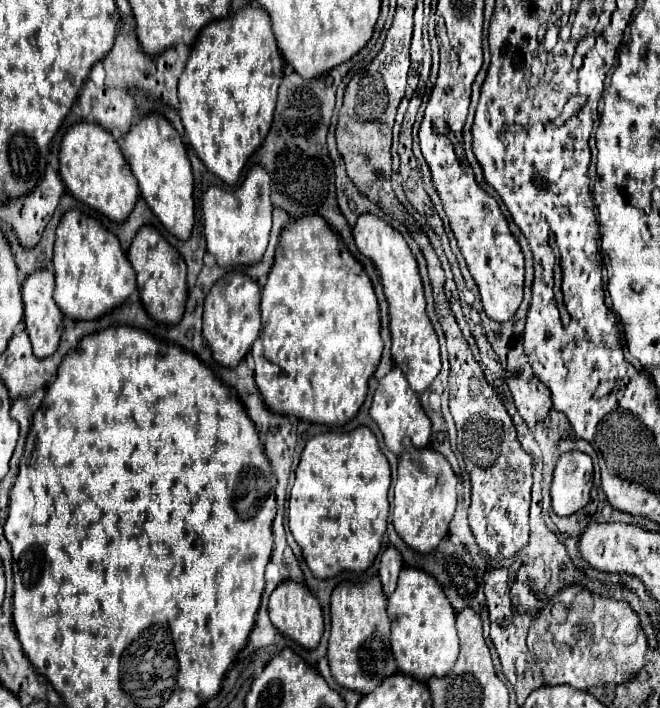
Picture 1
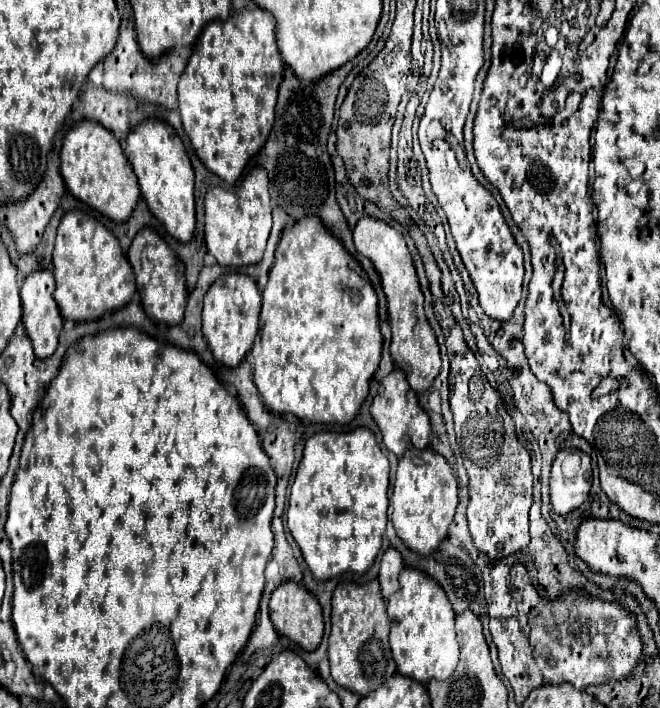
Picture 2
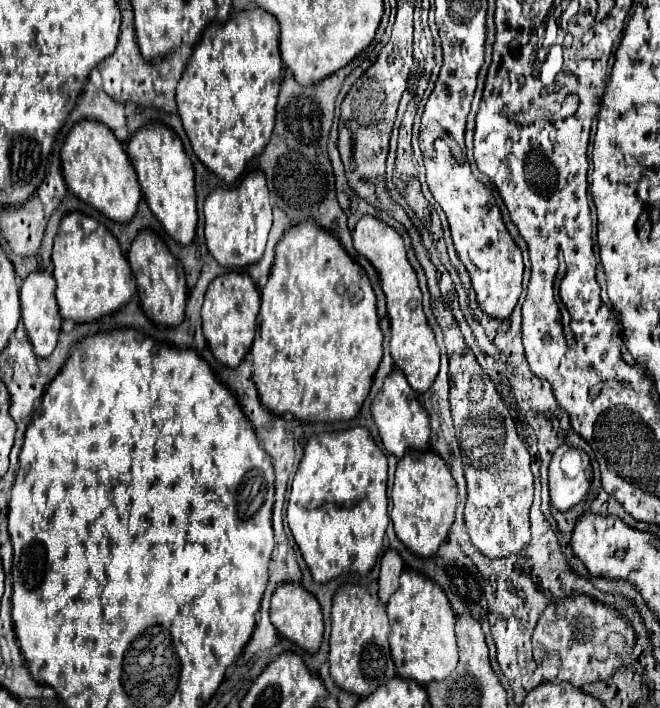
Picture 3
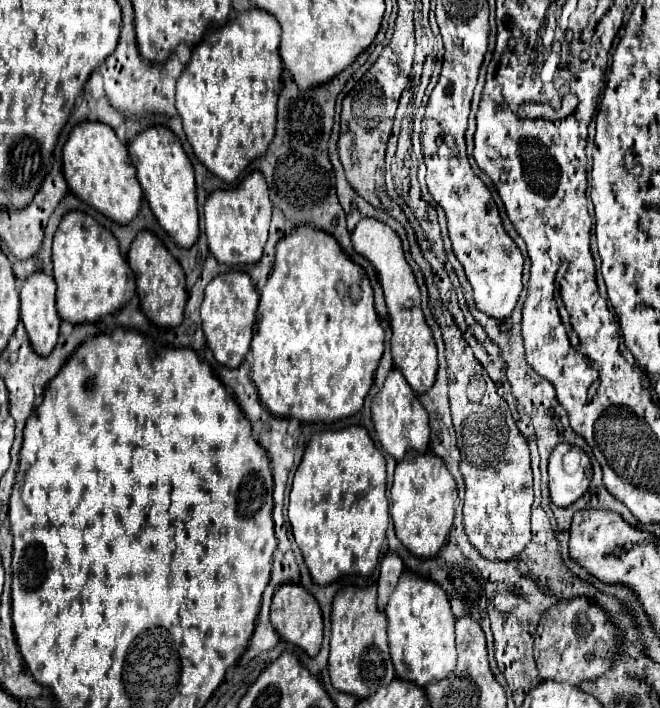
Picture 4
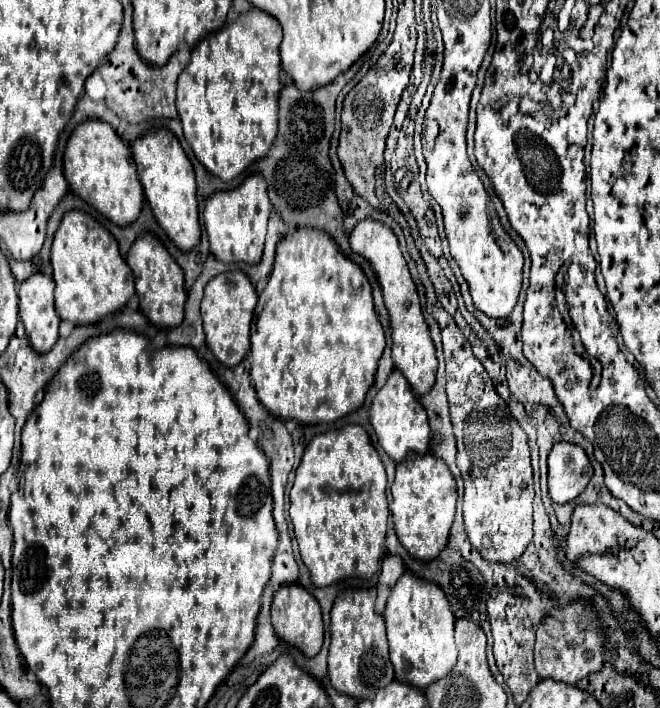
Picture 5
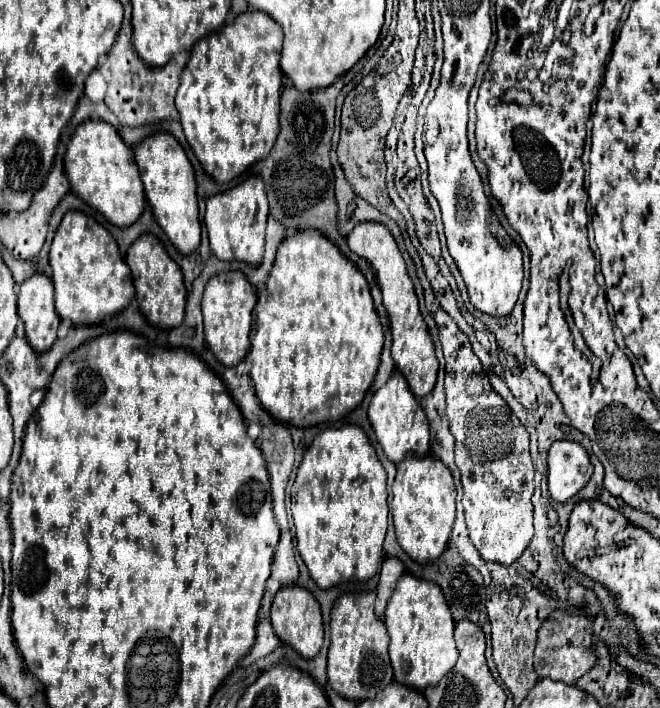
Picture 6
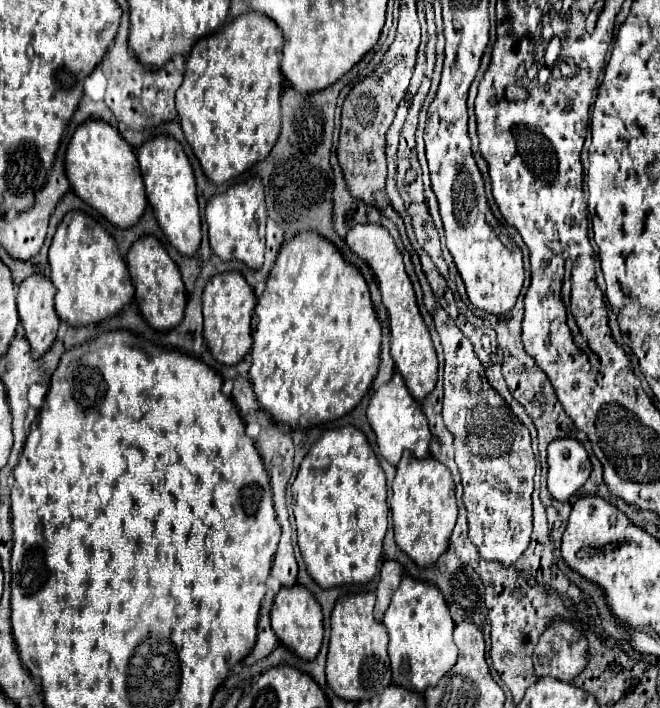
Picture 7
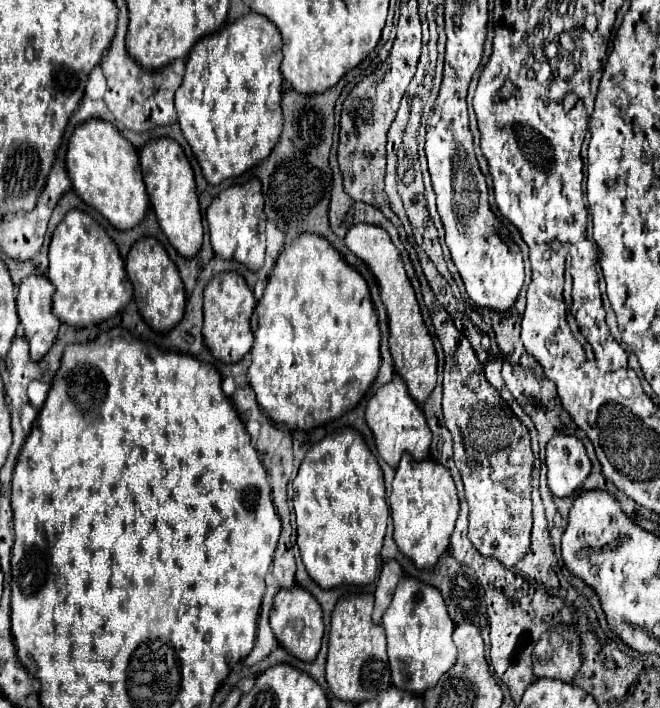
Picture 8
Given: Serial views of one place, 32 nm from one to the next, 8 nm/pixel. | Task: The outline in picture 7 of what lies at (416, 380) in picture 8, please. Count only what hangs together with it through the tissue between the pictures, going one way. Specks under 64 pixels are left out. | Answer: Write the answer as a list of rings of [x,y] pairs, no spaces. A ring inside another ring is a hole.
[[[356,224],[352,232],[346,236],[348,248],[358,254],[362,260],[366,260],[378,280],[380,292],[382,292],[382,302],[388,310],[390,318],[390,354],[394,358],[396,370],[404,376],[406,386],[410,394],[416,400],[424,400],[436,386],[436,370],[438,370],[438,358],[432,346],[430,332],[422,320],[422,314],[418,310],[416,294],[412,288],[412,282],[404,270],[402,254],[396,248],[392,236],[388,234],[386,228],[380,224]]]

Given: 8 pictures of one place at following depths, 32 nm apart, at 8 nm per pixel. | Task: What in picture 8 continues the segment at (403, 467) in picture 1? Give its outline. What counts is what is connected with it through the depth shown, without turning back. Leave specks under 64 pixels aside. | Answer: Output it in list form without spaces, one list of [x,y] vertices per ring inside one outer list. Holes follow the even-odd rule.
[[[402,456],[388,504],[394,520],[394,542],[398,550],[412,558],[418,568],[432,570],[450,546],[450,536],[460,512],[456,486],[448,468],[434,460],[416,462],[410,456]]]

